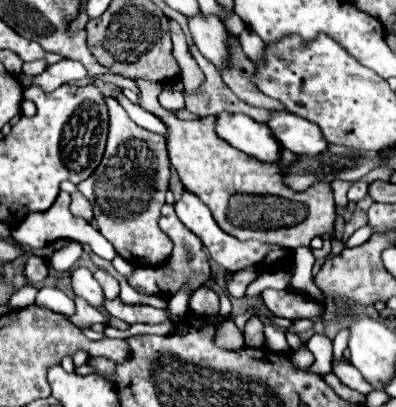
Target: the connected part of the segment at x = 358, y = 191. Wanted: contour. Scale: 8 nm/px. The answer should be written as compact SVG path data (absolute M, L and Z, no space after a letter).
M354 182L352 188L348 190L348 200L350 202L360 202L368 194L368 184L364 182Z

